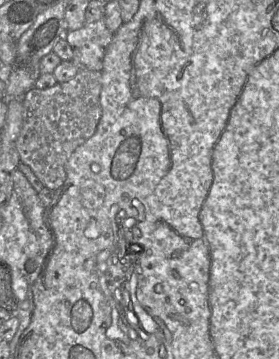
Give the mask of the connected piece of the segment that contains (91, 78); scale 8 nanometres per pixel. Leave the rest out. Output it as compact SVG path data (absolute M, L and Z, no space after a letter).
M78 70L68 81L45 89L33 87L23 96L23 123L16 149L20 162L28 165L46 188L63 186L70 156L94 135L102 115L101 89L101 71Z

